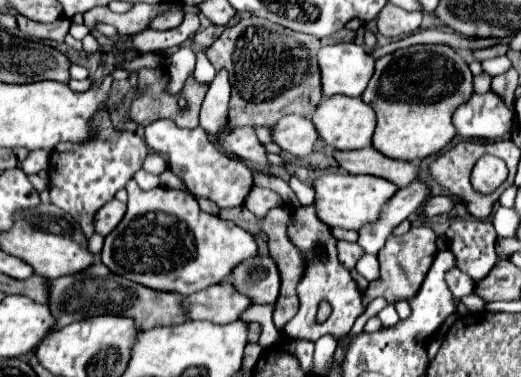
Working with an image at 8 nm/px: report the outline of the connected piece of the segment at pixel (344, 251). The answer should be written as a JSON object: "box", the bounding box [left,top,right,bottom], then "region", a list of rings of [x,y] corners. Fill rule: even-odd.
{"box":[336,241,364,269],"region":[[[338,241],[336,249],[338,249],[338,261],[346,269],[354,269],[358,259],[364,255],[364,251],[356,243],[348,243],[348,241]]]}

